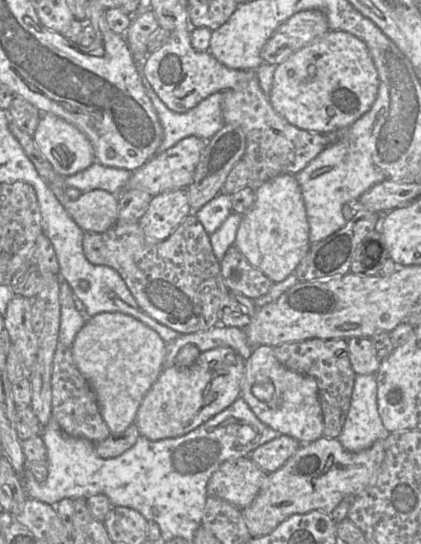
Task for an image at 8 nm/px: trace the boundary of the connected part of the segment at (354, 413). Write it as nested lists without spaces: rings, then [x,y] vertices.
[[[376,374],[356,375],[348,415],[337,437],[346,450],[360,452],[388,436],[378,412],[377,394]]]

